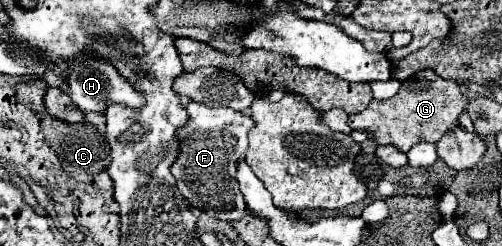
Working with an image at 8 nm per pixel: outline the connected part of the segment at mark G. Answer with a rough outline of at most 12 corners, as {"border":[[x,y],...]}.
{"border":[[433,70],[349,116],[401,152],[437,142],[467,106]]}

